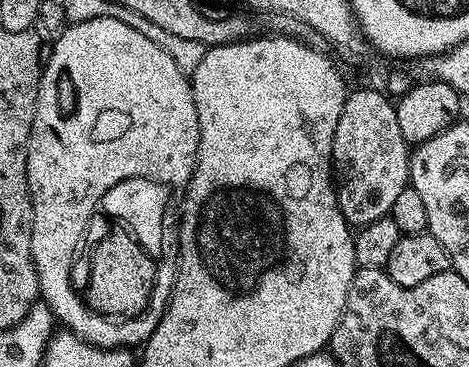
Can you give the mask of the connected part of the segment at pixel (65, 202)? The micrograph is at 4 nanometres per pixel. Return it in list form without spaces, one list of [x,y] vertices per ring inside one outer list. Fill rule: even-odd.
[[[91,16],[87,22],[76,22],[67,25],[65,28],[67,30],[55,40],[54,51],[51,54],[49,51],[48,57],[44,62],[42,82],[38,85],[38,103],[36,104],[36,112],[32,120],[30,149],[26,151],[26,155],[28,156],[28,188],[30,189],[32,204],[34,205],[34,219],[32,220],[32,260],[36,264],[36,272],[38,273],[38,292],[41,301],[45,302],[46,307],[54,313],[54,321],[61,329],[70,330],[80,340],[84,340],[88,344],[99,346],[105,350],[134,348],[137,342],[139,344],[145,343],[150,337],[150,333],[154,331],[155,326],[158,325],[158,321],[162,319],[162,310],[158,308],[156,310],[154,310],[155,308],[147,308],[141,314],[132,318],[120,318],[113,314],[98,314],[86,305],[83,295],[79,293],[74,281],[70,279],[70,273],[74,267],[74,259],[77,255],[78,248],[82,245],[82,237],[86,231],[88,220],[99,209],[102,197],[110,188],[129,178],[151,177],[152,171],[150,171],[150,166],[187,166],[187,168],[190,168],[197,163],[198,141],[200,140],[198,106],[194,102],[194,91],[192,89],[191,79],[180,72],[176,60],[172,60],[172,56],[168,56],[168,52],[164,52],[164,48],[152,44],[152,40],[148,40],[148,36],[140,36],[140,32],[136,32],[136,28],[128,28],[128,24],[124,24],[112,16],[106,16],[106,18]],[[62,66],[66,66],[66,70],[70,70],[70,74],[74,74],[74,82],[98,82],[98,86],[90,86],[90,90],[82,90],[82,102],[78,102],[78,114],[74,114],[74,118],[66,118],[66,122],[62,122],[62,118],[58,118],[58,102],[54,102],[54,78],[58,78],[58,70],[62,70]]]

